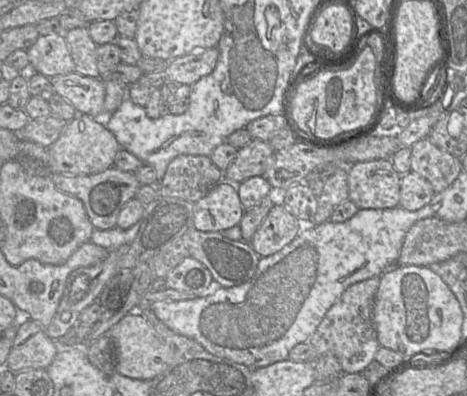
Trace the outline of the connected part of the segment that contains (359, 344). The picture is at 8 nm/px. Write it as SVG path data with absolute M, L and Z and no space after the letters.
M380 277L349 286L328 310L309 341L315 350L315 360L325 353L333 353L344 374L362 373L375 360L380 344L373 323L373 303L380 285Z

